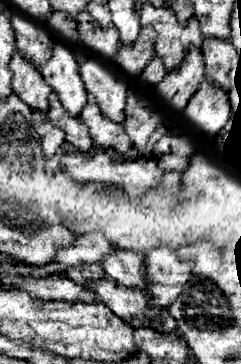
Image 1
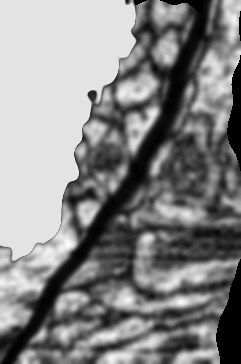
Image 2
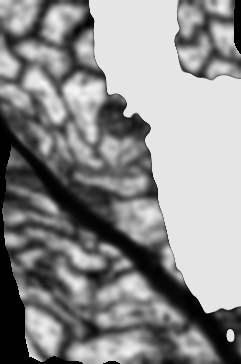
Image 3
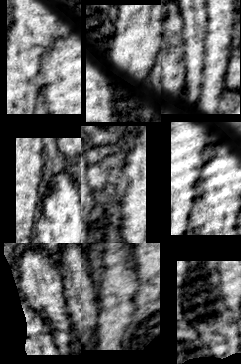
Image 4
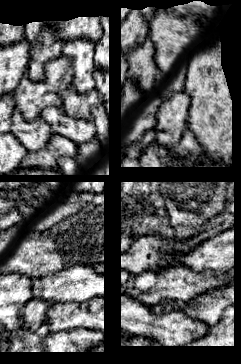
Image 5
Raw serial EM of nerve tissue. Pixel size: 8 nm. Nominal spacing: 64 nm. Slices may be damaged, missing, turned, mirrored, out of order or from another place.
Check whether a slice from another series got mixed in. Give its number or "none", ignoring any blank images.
4

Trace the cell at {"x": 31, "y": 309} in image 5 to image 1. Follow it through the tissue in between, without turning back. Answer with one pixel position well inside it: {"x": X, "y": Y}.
{"x": 126, "y": 269}

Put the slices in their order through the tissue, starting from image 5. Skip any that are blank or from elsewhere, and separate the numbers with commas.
5, 3, 1, 2

